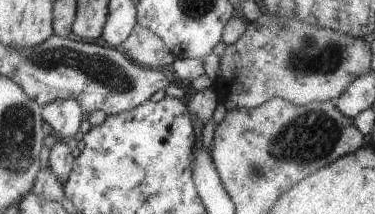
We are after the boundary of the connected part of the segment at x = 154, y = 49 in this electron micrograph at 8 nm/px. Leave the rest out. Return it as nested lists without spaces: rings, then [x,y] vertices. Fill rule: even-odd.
[[[139,24],[122,47],[127,57],[147,69],[173,65],[177,58],[159,35]]]

